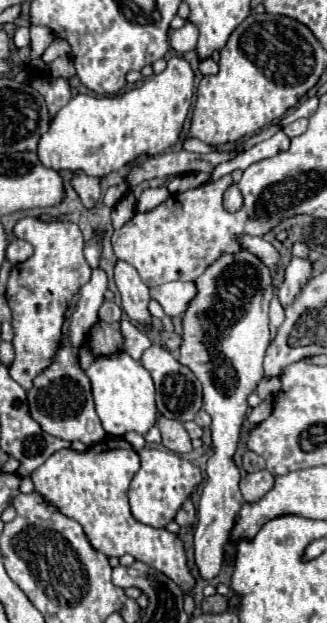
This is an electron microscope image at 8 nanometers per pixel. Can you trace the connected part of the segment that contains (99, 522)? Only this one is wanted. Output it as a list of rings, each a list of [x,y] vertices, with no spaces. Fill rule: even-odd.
[[[106,436],[102,442],[90,446],[84,452],[72,448],[54,452],[40,468],[32,472],[36,490],[52,504],[56,504],[66,516],[74,518],[88,536],[90,544],[106,556],[132,554],[136,560],[160,570],[184,592],[194,586],[194,578],[186,566],[186,554],[178,536],[168,530],[150,528],[136,522],[128,508],[128,484],[140,468],[138,452],[116,436]]]

